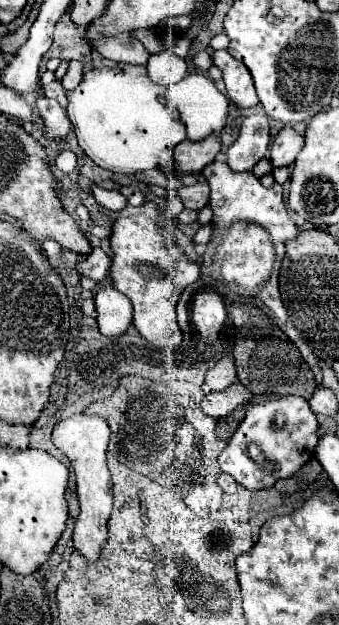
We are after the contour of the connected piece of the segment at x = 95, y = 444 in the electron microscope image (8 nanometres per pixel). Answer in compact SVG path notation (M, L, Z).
M77 413L59 421L53 427L53 443L69 457L77 477L77 497L79 497L81 513L75 523L73 543L89 561L97 561L99 549L107 539L107 519L113 507L113 483L105 461L107 443L109 443L109 425L99 415Z

